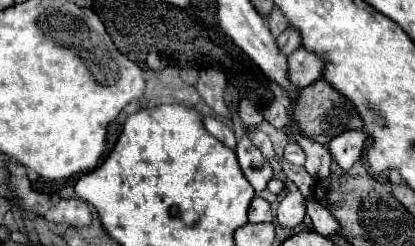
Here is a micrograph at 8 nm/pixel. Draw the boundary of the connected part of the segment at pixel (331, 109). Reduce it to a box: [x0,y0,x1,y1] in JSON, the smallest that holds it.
[293,78,363,144]

